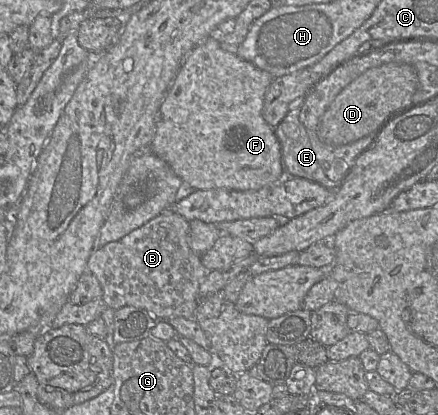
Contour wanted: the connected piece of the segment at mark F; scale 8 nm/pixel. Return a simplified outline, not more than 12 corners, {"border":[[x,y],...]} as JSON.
{"border":[[197,45],[148,148],[194,190],[285,175],[275,78]]}

